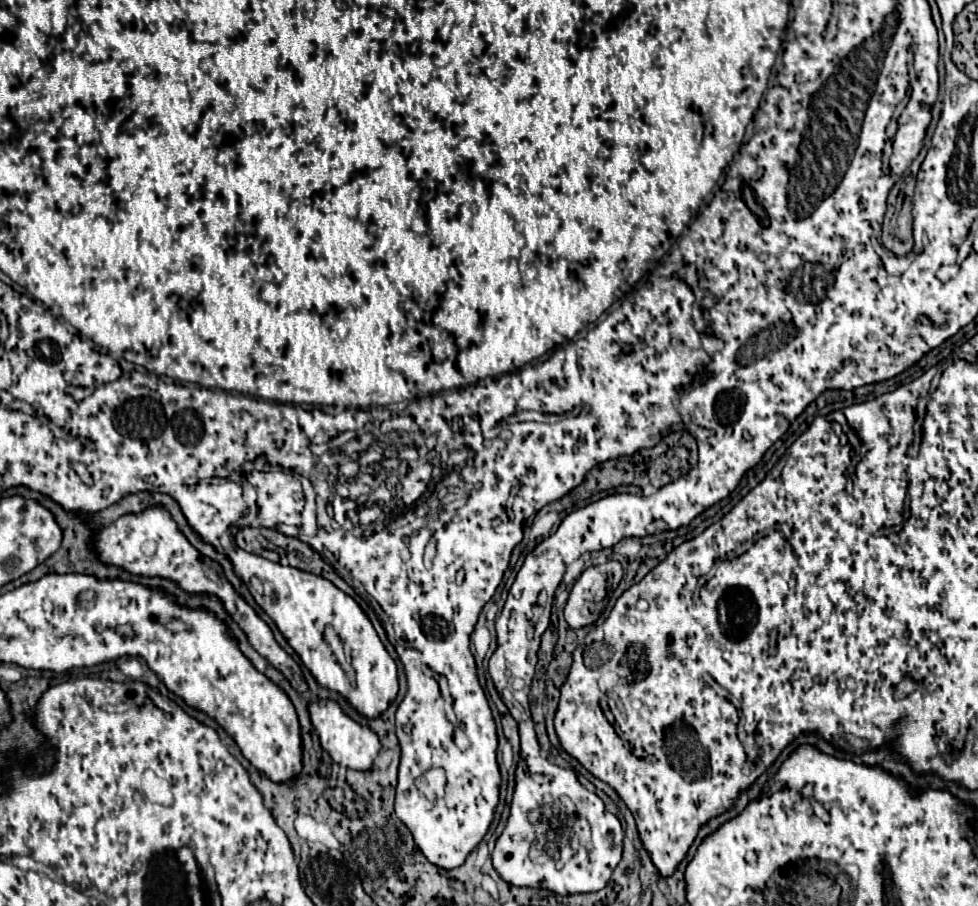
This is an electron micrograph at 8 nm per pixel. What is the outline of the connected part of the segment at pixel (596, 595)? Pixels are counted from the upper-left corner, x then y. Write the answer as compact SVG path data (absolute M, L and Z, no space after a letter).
M614 560L602 566L586 568L576 580L568 596L568 604L564 608L564 618L570 628L584 628L594 624L604 610L608 588L614 590L620 584L622 576L624 568Z

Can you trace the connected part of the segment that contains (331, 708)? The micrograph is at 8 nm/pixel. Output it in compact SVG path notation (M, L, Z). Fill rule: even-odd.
M324 702L324 708L320 708L320 704L310 704L308 712L310 712L312 724L314 724L314 732L318 734L320 746L332 756L332 760L336 764L352 768L352 770L372 768L372 762L380 750L378 736L372 730L368 730L368 728L360 726L358 722L354 722L352 718L348 718L336 702Z

